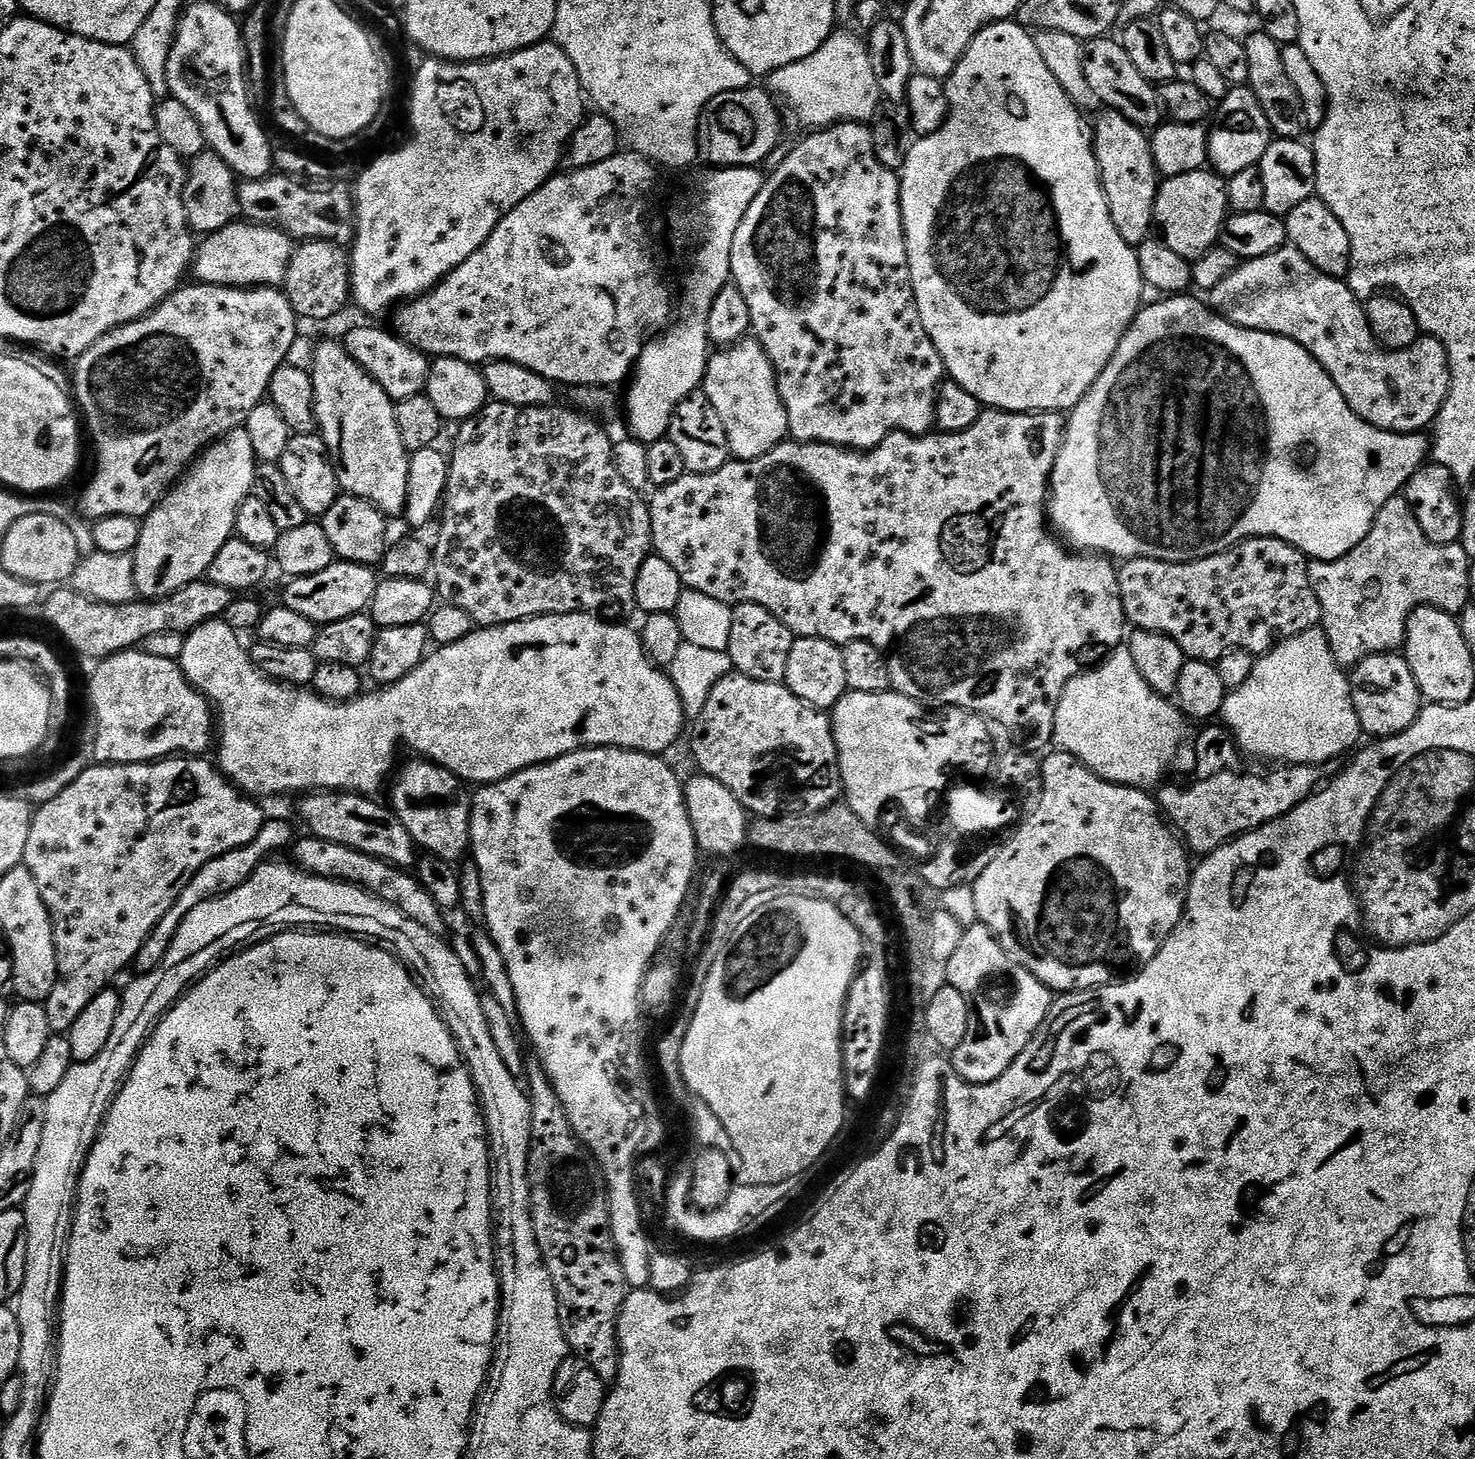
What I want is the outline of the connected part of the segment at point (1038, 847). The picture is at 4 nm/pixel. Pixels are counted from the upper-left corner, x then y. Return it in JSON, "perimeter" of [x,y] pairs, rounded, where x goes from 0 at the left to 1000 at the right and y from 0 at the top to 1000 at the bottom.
{"perimeter":[[[713,514],[708,520],[704,526],[708,537],[706,550],[704,550],[704,555],[698,557],[690,572],[687,572],[687,574],[685,574],[685,577],[679,580],[677,588],[674,588],[674,591],[667,594],[666,599],[658,608],[660,613],[660,618],[663,621],[664,633],[668,634],[678,644],[679,648],[691,663],[698,665],[698,668],[701,668],[704,673],[713,677],[714,681],[736,680],[739,677],[746,677],[748,674],[756,674],[765,671],[765,669],[769,669],[780,660],[782,654],[785,654],[792,641],[799,635],[803,626],[803,620],[805,617],[806,585],[801,574],[791,564],[784,549],[782,546],[780,548],[778,546],[780,545],[776,541],[753,537],[746,532],[742,532],[733,521],[728,520],[725,515]]]}

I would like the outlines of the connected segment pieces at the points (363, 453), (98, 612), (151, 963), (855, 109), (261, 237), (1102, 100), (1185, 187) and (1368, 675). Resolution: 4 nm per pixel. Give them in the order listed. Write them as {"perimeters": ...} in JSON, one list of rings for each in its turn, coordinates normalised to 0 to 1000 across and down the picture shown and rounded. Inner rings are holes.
{"perimeters":[[[[230,232],[220,233],[212,240],[210,254],[213,262],[216,296],[225,313],[231,338],[251,344],[261,354],[273,354],[278,333],[278,311],[275,306],[273,306],[273,297],[270,297],[267,275],[262,270],[262,267],[259,267],[259,265],[256,265],[256,262],[254,262],[254,259],[251,259],[251,256],[248,256],[248,254],[243,251],[243,248],[240,248],[240,245],[237,245]]],[[[136,396],[123,402],[123,404],[119,406],[111,411],[93,411],[89,414],[70,414],[66,411],[62,411],[53,405],[46,402],[41,402],[33,405],[29,412],[30,422],[33,428],[49,444],[57,450],[60,450],[63,454],[72,452],[75,450],[79,450],[81,447],[86,447],[97,442],[98,439],[103,436],[113,436],[115,435],[127,435],[131,433],[134,429],[137,429],[143,425],[148,425],[151,423],[152,419],[157,414],[159,406],[153,404],[153,402],[148,402],[140,396]]],[[[191,561],[181,561],[178,569],[175,570],[175,574],[167,580],[159,581],[154,583],[153,585],[149,586],[148,588],[144,589],[134,596],[134,599],[127,605],[123,610],[123,613],[121,614],[121,618],[115,622],[108,631],[106,635],[100,642],[99,646],[94,650],[89,660],[89,663],[93,668],[103,667],[104,664],[109,661],[110,658],[117,650],[117,644],[120,642],[121,636],[129,626],[129,624],[136,621],[137,618],[144,617],[146,615],[153,614],[157,612],[169,603],[169,602],[174,597],[178,591],[186,584],[191,582],[196,582],[200,578],[201,571],[199,572],[199,566]]],[[[565,21],[549,40],[530,45],[520,53],[519,58],[523,66],[532,68],[532,73],[546,85],[546,88],[555,89],[564,85],[591,83],[598,71],[593,45],[590,45],[588,29],[578,22],[569,21]]],[[[158,152],[151,158],[140,160],[135,165],[129,186],[136,195],[147,195],[151,197],[190,197],[199,172],[198,162],[190,156]]],[[[746,25],[744,27],[734,28],[733,34],[734,47],[736,48],[736,56],[744,64],[745,71],[749,75],[761,78],[769,86],[776,89],[786,87],[791,77],[786,73],[786,64],[784,58],[780,58],[769,45],[768,41],[763,37],[759,27]]],[[[822,117],[791,121],[784,128],[782,138],[782,156],[796,174],[810,180],[827,167],[827,161],[834,147],[833,124]]],[[[938,447],[932,448],[923,454],[921,454],[915,461],[917,469],[917,480],[918,489],[921,489],[923,502],[927,506],[938,506],[951,503],[957,496],[963,491],[964,478],[961,473],[961,467],[959,467],[959,462],[956,462],[956,456],[952,453],[951,449],[946,447]]]]}

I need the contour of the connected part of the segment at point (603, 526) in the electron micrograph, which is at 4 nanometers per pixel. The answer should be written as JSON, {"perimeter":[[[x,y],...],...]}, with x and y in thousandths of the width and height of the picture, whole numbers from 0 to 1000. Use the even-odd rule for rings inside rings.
{"perimeter":[[[332,276],[323,285],[319,285],[311,291],[309,308],[305,310],[304,316],[304,334],[301,337],[300,353],[297,356],[298,365],[296,366],[296,370],[294,369],[293,392],[294,395],[296,395],[295,408],[300,413],[311,415],[311,418],[316,418],[321,428],[334,430],[346,426],[359,425],[361,422],[383,422],[390,419],[404,421],[407,419],[406,417],[409,417],[417,411],[420,414],[428,415],[431,411],[430,402],[433,399],[433,391],[435,391],[435,385],[438,385],[438,382],[443,378],[440,343],[435,338],[424,333],[424,329],[420,326],[415,310],[416,302],[409,297],[409,292],[403,291],[401,284],[390,279],[377,279],[352,280]]]}

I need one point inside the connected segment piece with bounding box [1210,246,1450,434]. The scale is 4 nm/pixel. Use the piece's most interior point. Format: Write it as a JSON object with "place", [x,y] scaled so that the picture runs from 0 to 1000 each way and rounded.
{"place":[950,267]}

